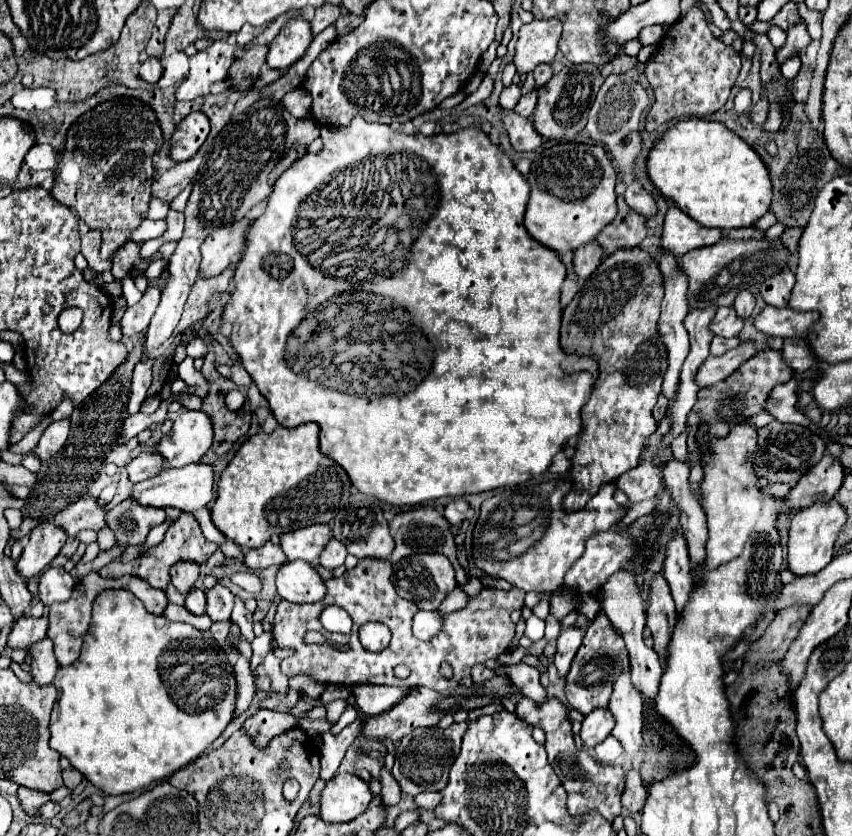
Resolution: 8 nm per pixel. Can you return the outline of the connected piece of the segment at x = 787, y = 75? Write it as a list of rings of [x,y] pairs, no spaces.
[[[794,53],[792,57],[788,57],[788,59],[782,63],[782,67],[780,67],[782,77],[784,77],[786,81],[794,81],[794,77],[796,77],[798,71],[800,71],[800,67],[802,67],[802,63],[800,63],[800,55]]]

